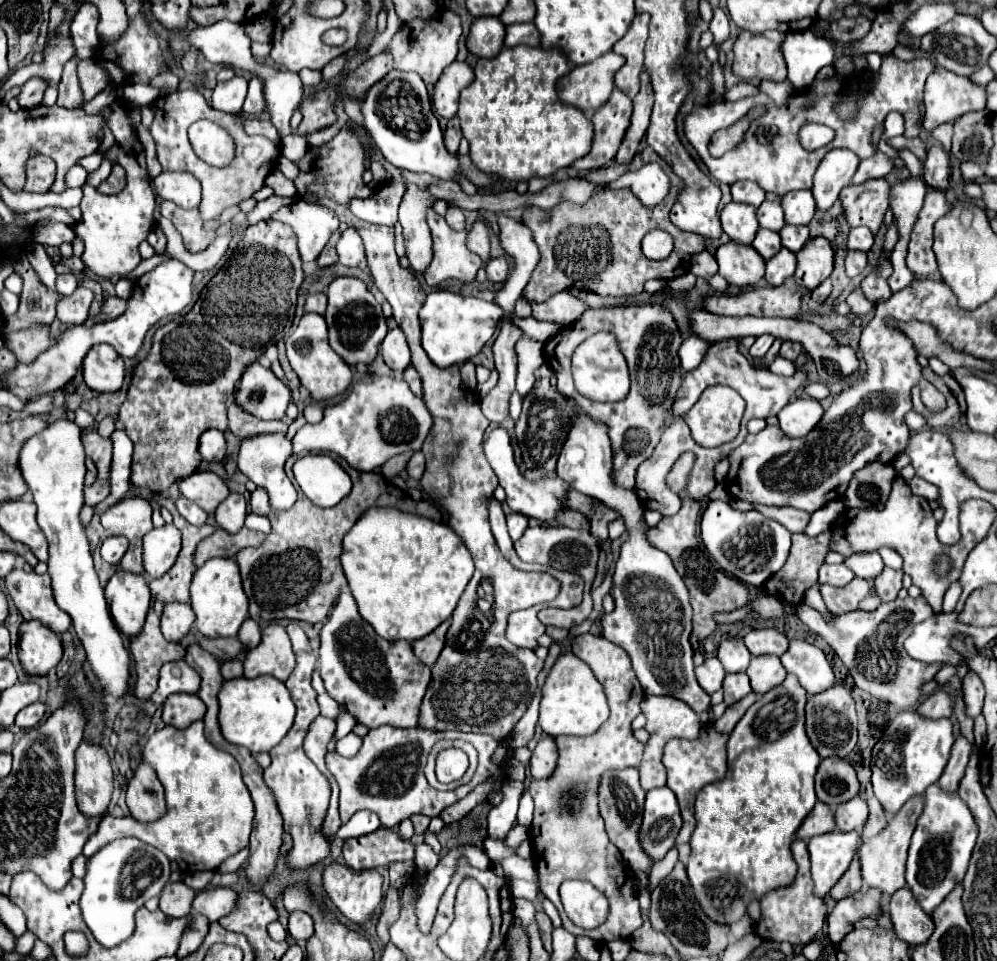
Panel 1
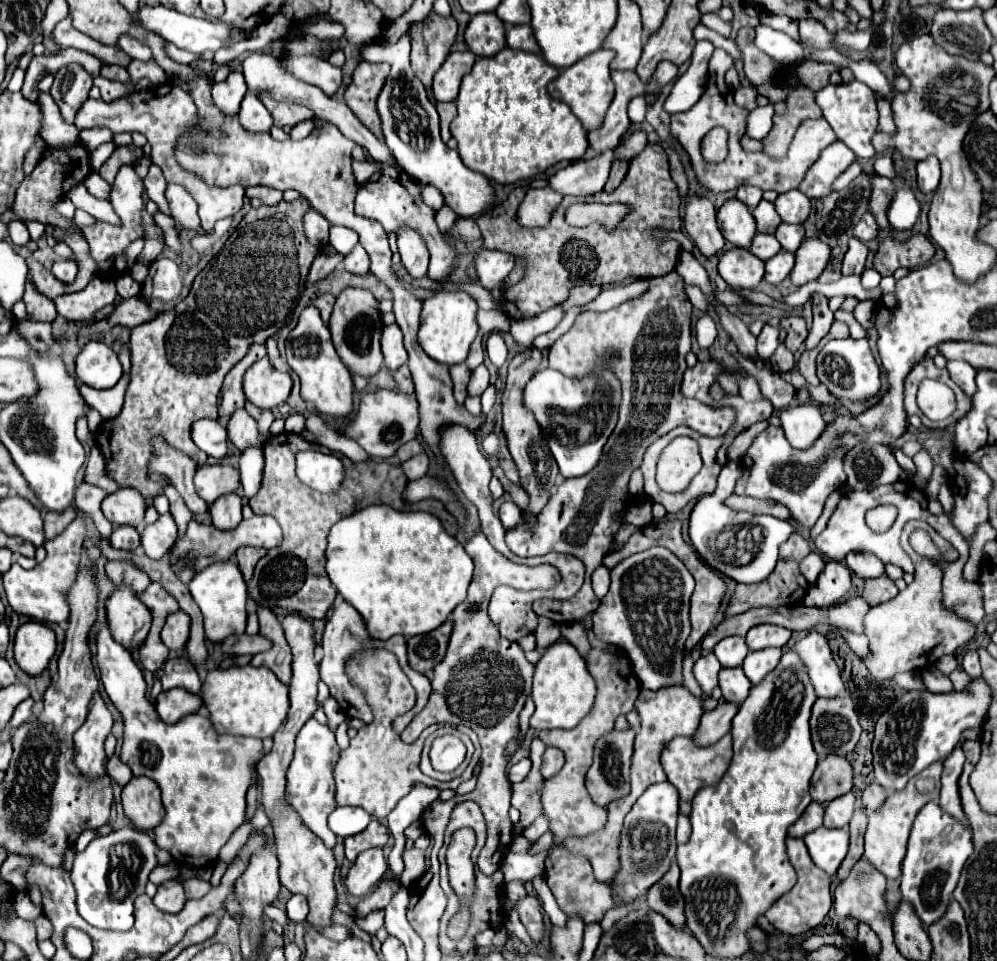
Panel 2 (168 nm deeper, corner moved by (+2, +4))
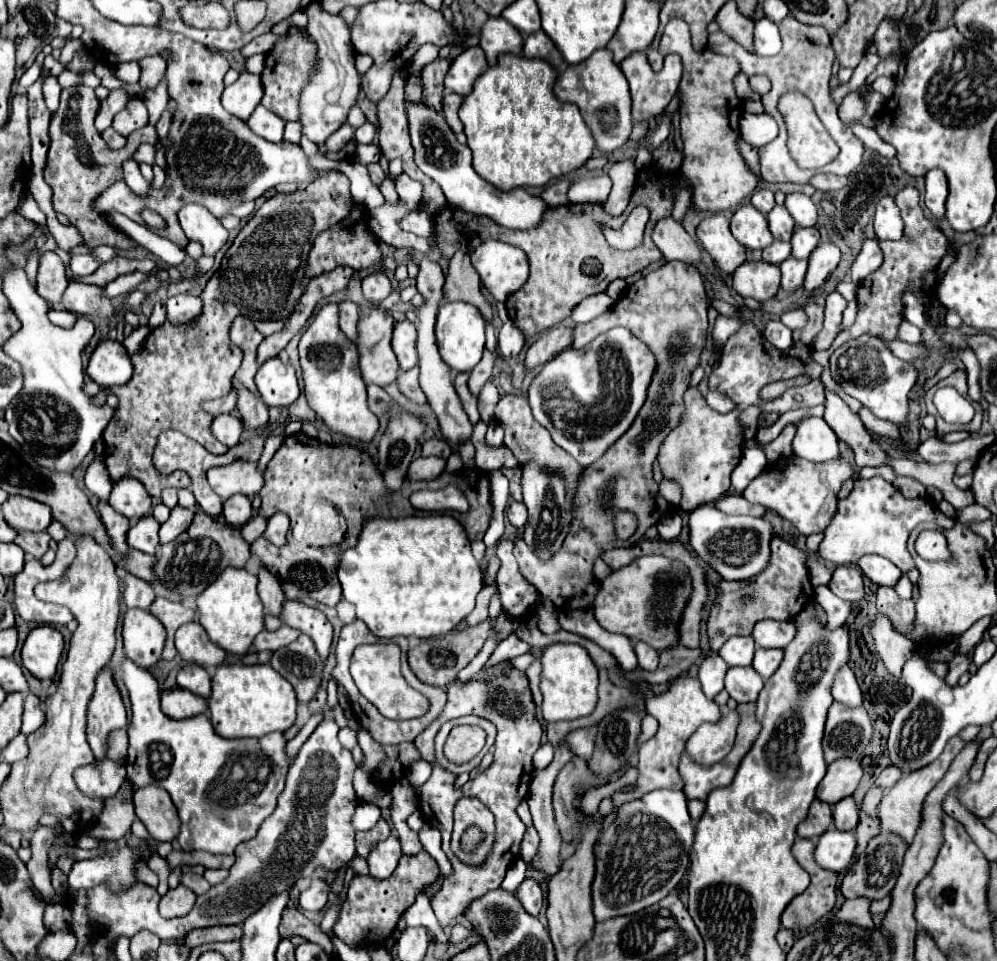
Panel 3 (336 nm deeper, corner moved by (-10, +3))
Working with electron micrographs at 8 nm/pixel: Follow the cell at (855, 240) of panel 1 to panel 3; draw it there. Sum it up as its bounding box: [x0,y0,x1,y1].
[874,197,904,241]

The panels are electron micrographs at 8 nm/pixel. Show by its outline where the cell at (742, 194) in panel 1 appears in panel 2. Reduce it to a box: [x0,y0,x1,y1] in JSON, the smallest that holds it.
[736,184,762,210]

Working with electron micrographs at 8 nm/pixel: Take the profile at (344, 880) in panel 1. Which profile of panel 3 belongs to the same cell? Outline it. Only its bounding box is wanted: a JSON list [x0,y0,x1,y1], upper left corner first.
[366,835,402,879]

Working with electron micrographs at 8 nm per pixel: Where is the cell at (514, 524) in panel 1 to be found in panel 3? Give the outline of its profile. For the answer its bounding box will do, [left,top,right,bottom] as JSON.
[506,501,528,529]

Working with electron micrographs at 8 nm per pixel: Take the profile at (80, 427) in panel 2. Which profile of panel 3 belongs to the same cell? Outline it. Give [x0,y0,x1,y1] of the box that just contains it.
[84,459,114,501]

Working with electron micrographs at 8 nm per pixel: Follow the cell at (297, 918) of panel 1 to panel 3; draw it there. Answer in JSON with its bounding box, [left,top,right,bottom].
[300,877,330,911]

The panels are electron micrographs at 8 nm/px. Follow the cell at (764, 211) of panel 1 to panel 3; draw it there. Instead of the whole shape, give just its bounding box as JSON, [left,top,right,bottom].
[766,205,796,241]

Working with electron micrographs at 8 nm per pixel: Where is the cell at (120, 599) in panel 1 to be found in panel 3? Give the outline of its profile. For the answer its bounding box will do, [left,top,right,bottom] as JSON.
[124,609,166,669]

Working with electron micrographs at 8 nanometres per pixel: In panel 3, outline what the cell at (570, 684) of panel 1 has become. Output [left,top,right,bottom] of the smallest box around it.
[540,643,598,721]

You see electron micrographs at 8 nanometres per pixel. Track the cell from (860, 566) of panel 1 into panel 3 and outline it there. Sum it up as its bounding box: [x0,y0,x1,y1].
[858,555,902,587]

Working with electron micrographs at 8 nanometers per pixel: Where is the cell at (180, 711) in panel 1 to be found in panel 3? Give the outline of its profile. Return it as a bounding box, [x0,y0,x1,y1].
[162,689,208,719]

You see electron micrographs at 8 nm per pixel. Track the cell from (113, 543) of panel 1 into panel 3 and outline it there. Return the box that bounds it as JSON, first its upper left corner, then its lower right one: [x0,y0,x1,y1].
[128,515,160,555]

